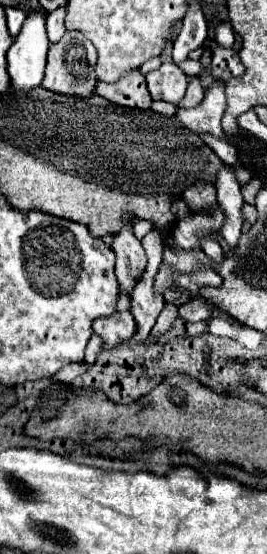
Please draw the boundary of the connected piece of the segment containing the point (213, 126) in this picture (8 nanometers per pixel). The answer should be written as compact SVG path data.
M216 79L208 87L208 91L198 107L178 109L176 117L180 119L180 123L184 123L184 127L196 131L198 137L212 135L216 139L226 139L226 135L222 133L222 127L220 127L220 117L224 113L224 107L226 107L224 83Z

